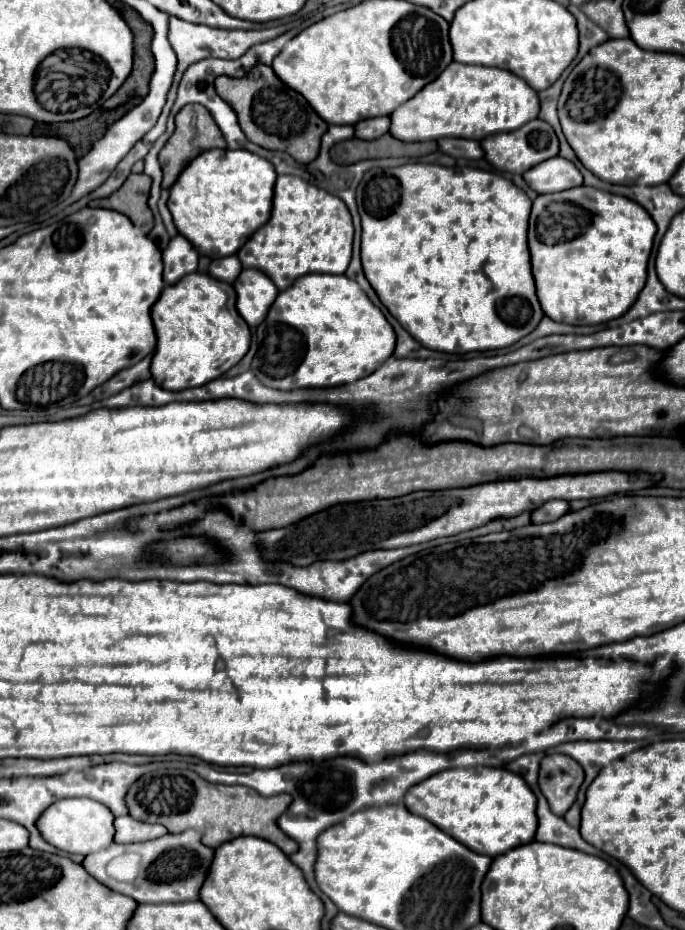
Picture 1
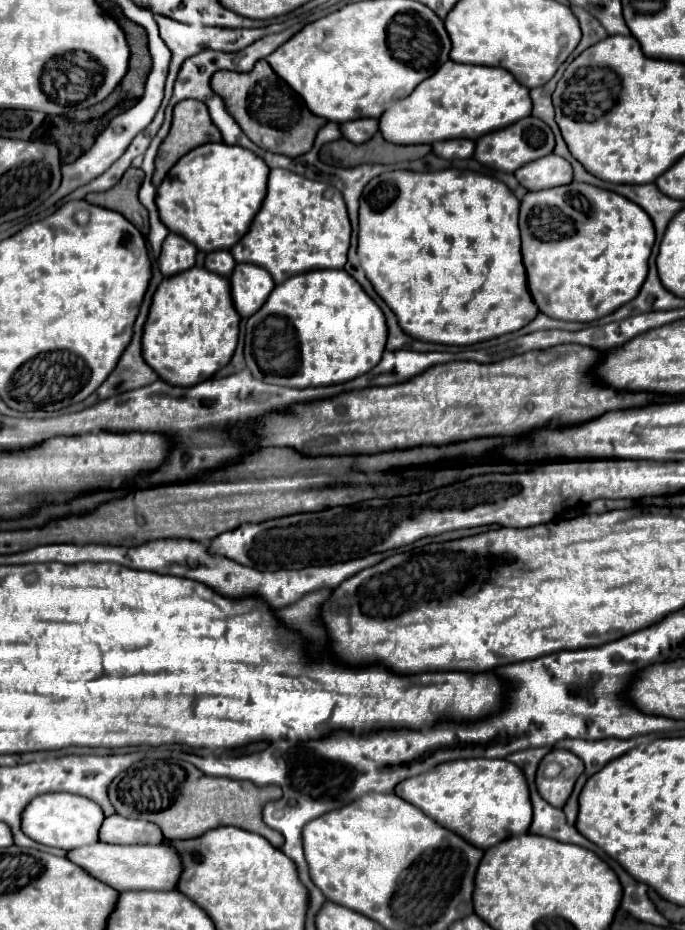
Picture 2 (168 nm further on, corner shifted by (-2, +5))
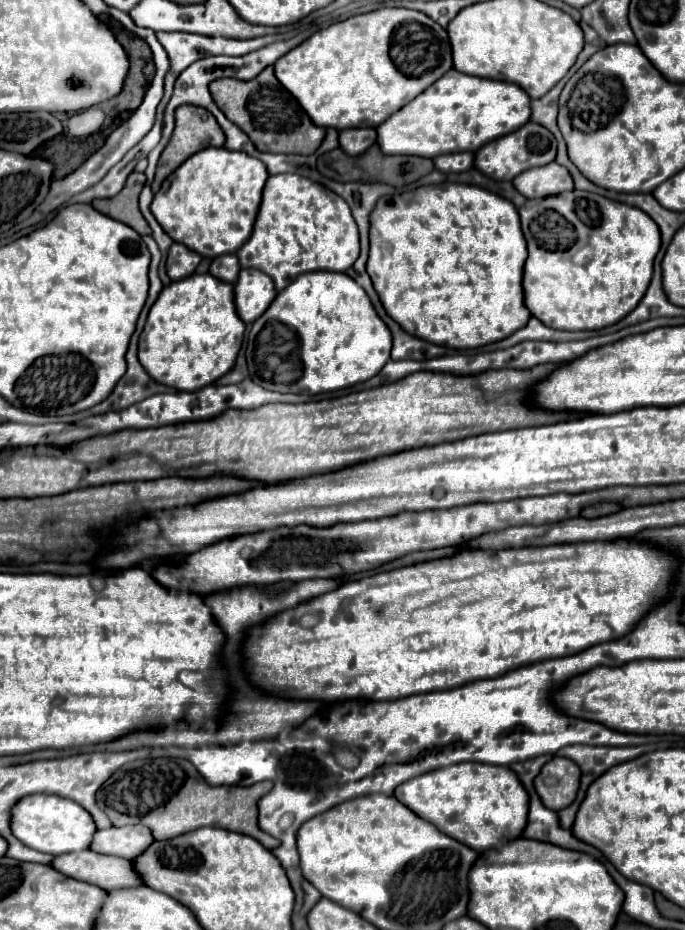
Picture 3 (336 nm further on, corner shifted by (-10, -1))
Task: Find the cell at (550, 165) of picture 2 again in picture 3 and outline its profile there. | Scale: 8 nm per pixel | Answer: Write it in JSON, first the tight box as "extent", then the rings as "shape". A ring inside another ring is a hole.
{"extent":[512,162,574,198],"shape":[[[556,162],[522,172],[512,180],[512,184],[524,198],[546,198],[574,188],[570,172]]]}

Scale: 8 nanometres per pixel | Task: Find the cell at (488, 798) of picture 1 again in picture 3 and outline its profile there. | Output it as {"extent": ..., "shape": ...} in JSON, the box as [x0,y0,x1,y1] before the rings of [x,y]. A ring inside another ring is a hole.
{"extent":[394,762,526,852],"shape":[[[478,762],[452,764],[406,780],[394,790],[394,796],[416,816],[476,852],[494,848],[502,838],[518,838],[522,824],[526,824],[526,790],[508,766]]]}

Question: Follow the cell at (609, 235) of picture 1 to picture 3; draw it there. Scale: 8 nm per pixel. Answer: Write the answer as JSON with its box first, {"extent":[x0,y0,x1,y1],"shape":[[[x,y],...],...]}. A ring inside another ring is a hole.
{"extent":[518,190,660,330],"shape":[[[582,190],[526,200],[518,212],[528,244],[528,260],[522,280],[524,304],[534,318],[556,330],[600,330],[616,324],[636,308],[650,284],[654,256],[660,250],[658,226],[650,216],[640,208]]]}

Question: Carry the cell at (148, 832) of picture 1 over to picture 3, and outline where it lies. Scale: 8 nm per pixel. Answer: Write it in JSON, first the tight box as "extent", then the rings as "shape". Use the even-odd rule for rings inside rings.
{"extent":[90,826,152,858],"shape":[[[122,826],[122,828],[108,828],[108,830],[98,830],[94,832],[94,838],[90,842],[90,850],[98,854],[112,854],[120,856],[124,852],[134,852],[128,854],[130,858],[138,856],[142,850],[146,850],[152,844],[150,832],[142,826]],[[120,852],[120,854],[116,854]]]}

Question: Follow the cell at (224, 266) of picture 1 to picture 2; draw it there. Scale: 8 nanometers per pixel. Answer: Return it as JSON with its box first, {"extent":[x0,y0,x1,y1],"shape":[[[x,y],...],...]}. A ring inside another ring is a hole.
{"extent":[206,250,236,276],"shape":[[[218,250],[218,252],[210,252],[206,256],[206,268],[216,272],[216,274],[222,274],[222,276],[230,276],[232,270],[234,270],[236,262],[230,254],[230,250]]]}

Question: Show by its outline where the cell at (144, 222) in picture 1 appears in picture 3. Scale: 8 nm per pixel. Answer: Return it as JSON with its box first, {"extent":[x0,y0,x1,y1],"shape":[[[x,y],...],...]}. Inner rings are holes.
{"extent":[92,172,150,236],"shape":[[[132,172],[128,176],[124,188],[114,198],[110,198],[110,200],[94,200],[92,206],[98,212],[102,212],[102,214],[106,214],[106,216],[110,216],[114,220],[128,224],[130,228],[134,228],[142,236],[150,234],[150,226],[146,224],[144,216],[138,210],[138,194],[140,194],[144,182],[146,182],[144,174]]]}

